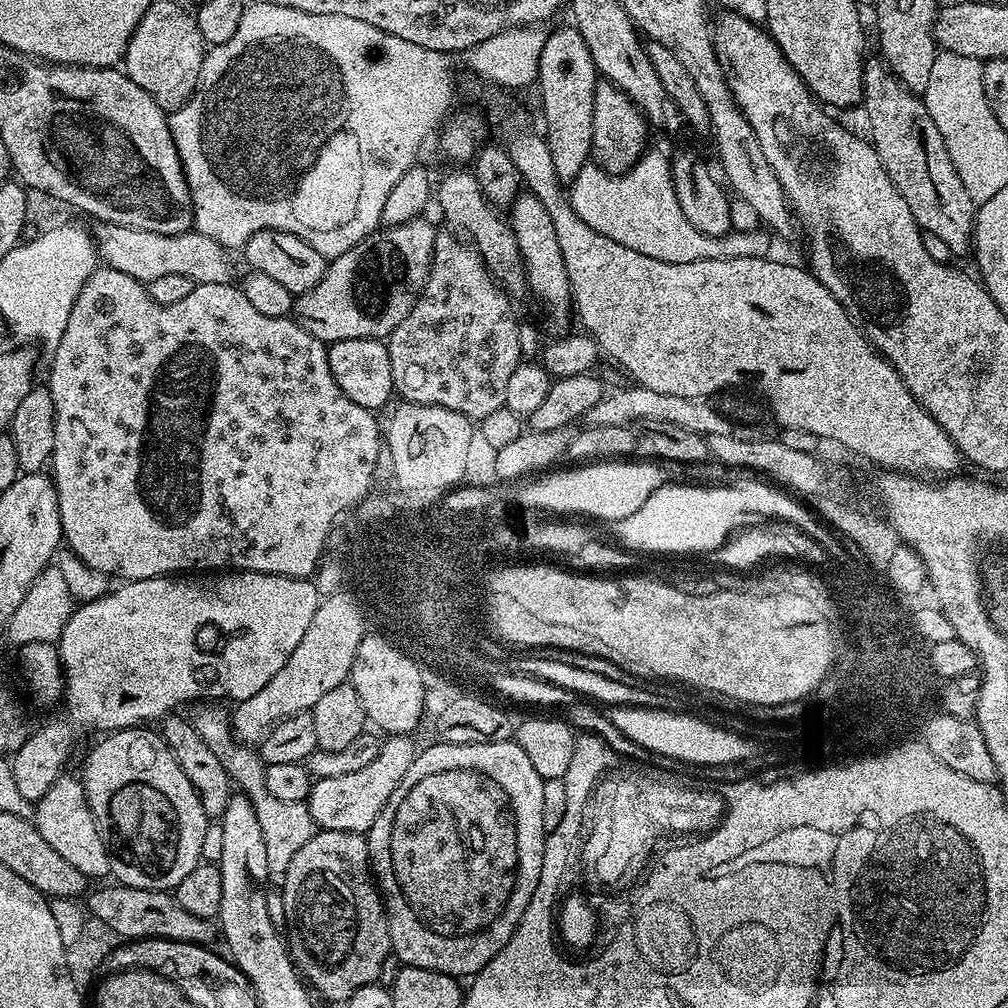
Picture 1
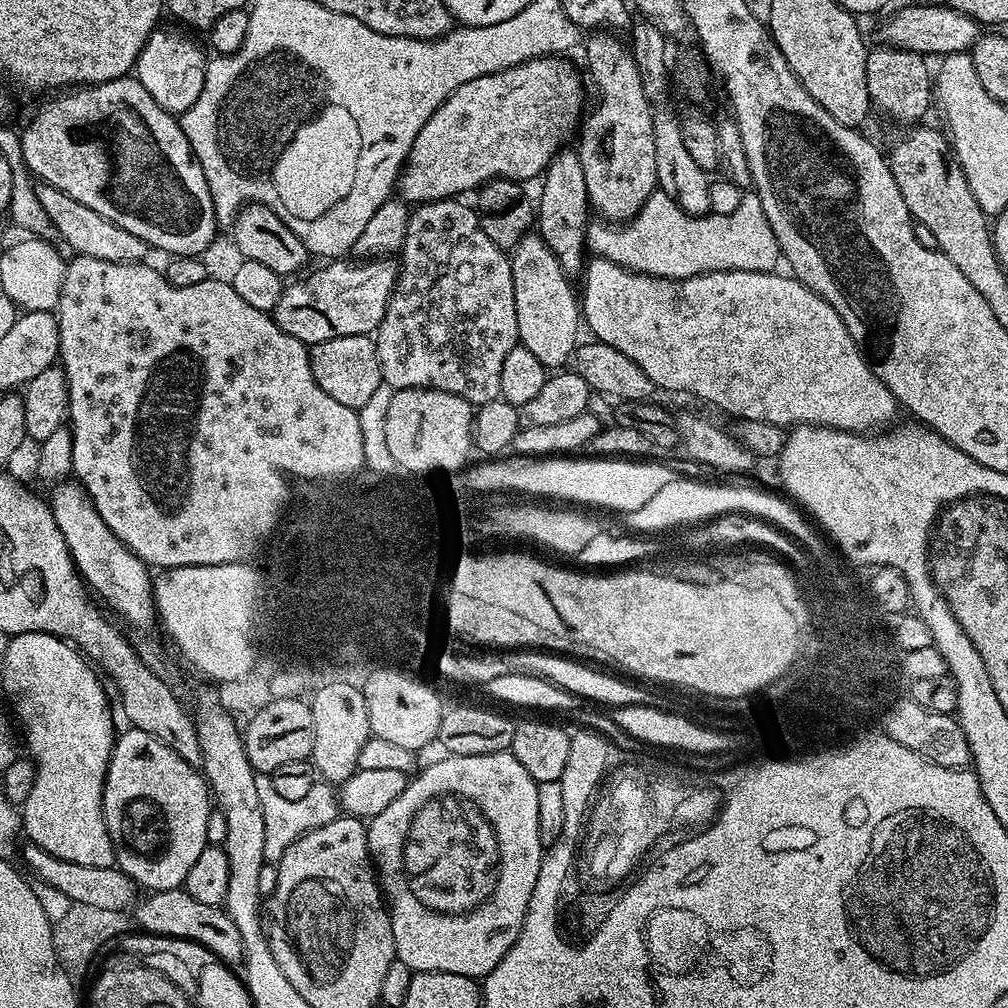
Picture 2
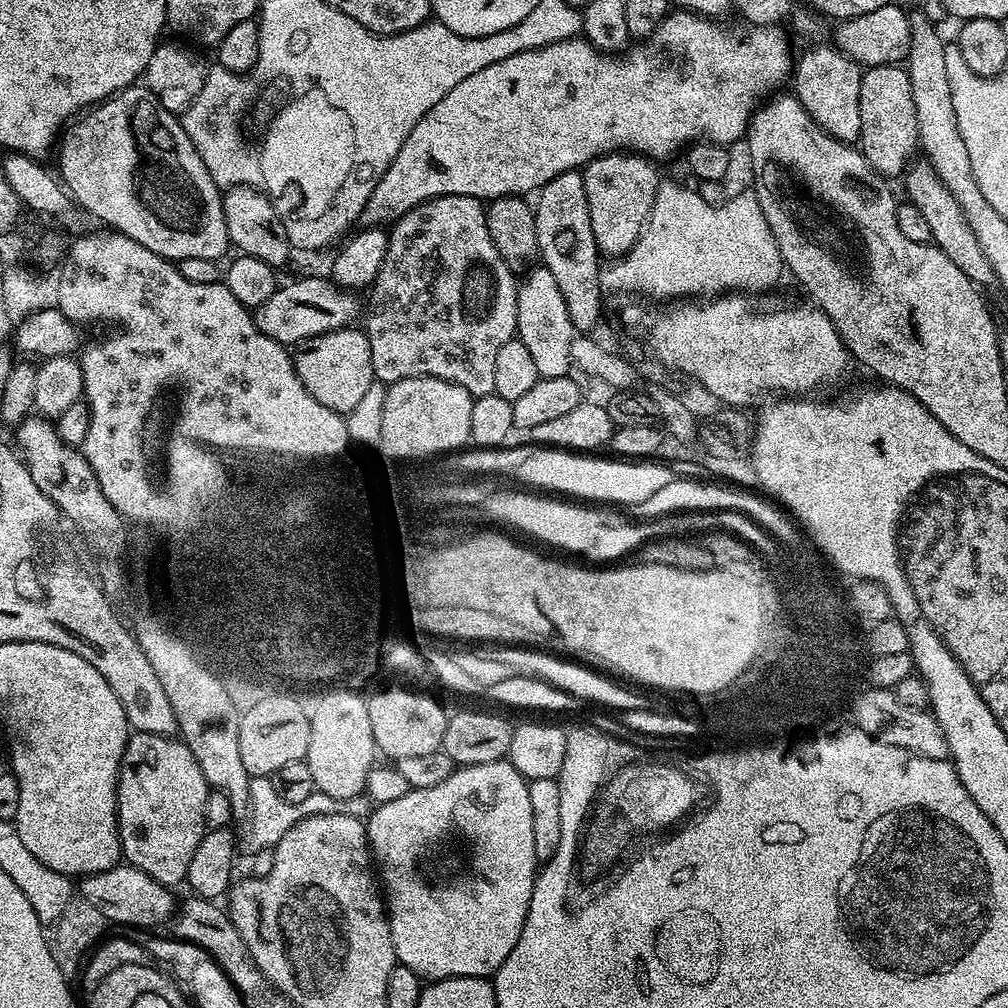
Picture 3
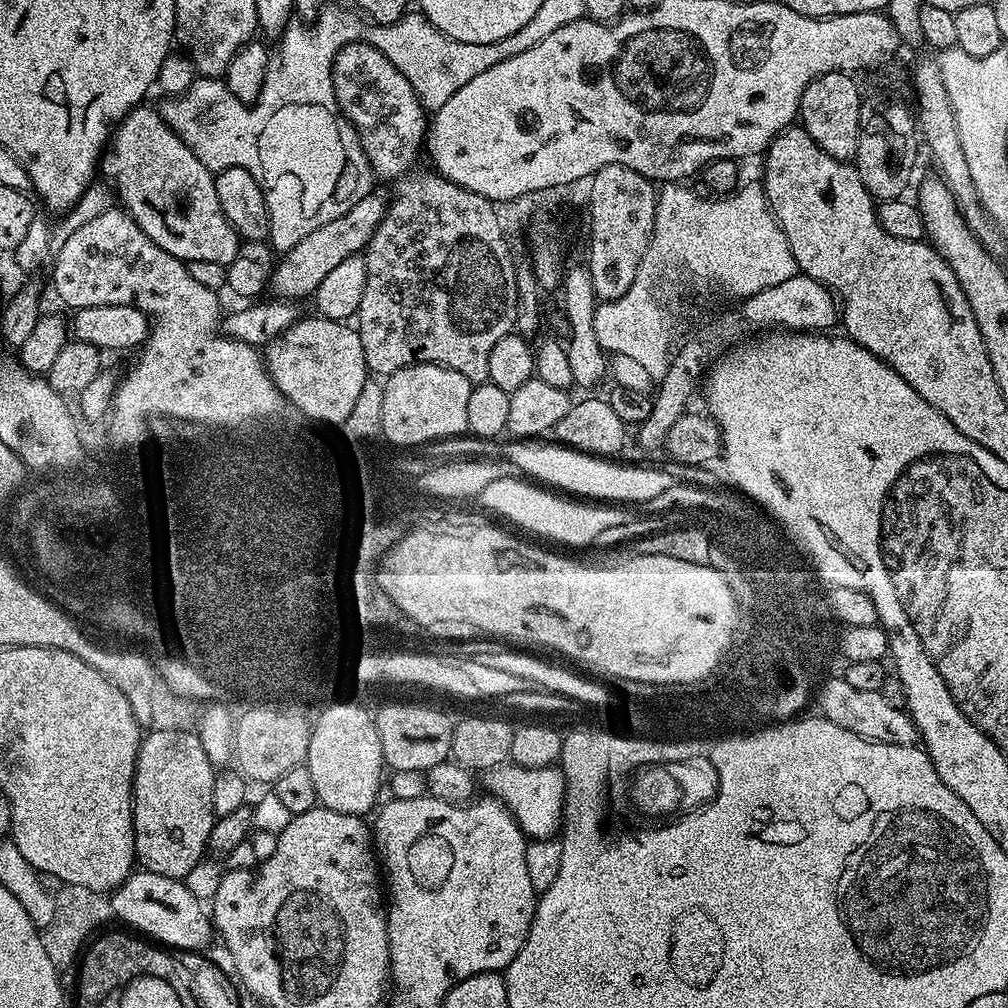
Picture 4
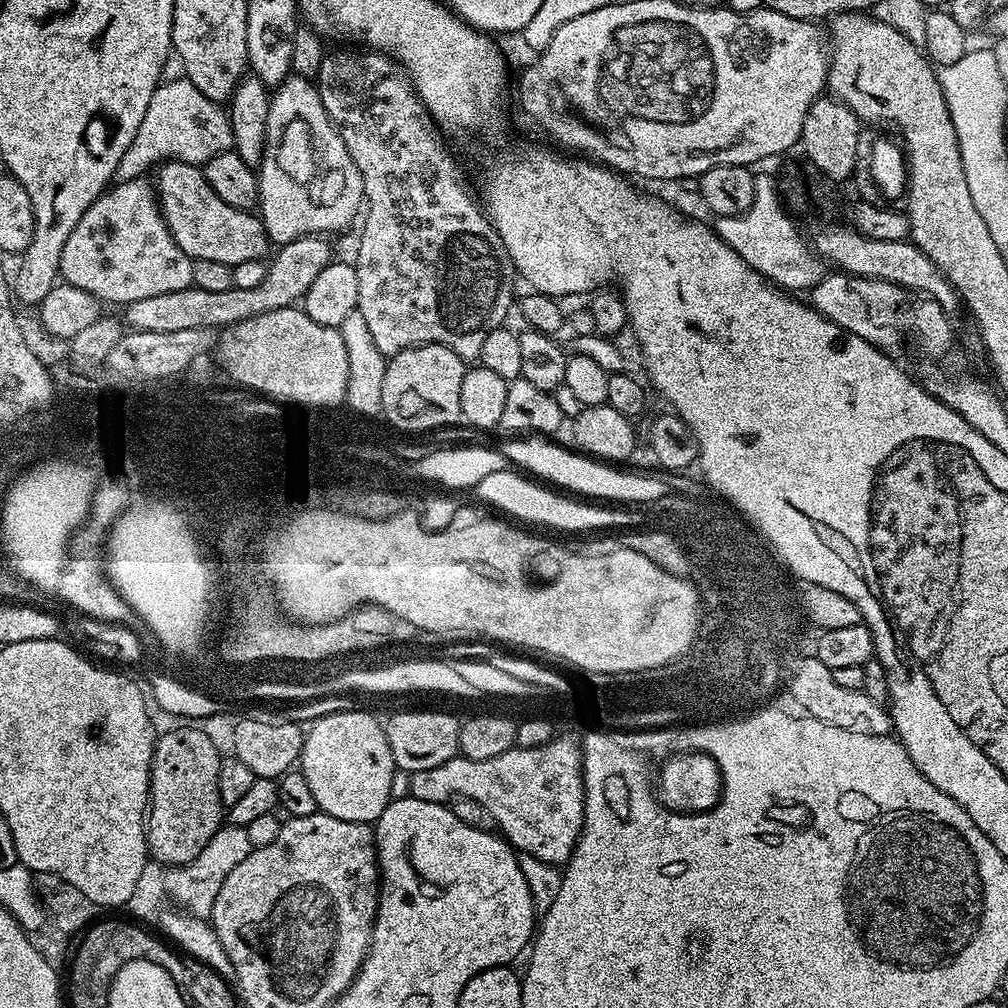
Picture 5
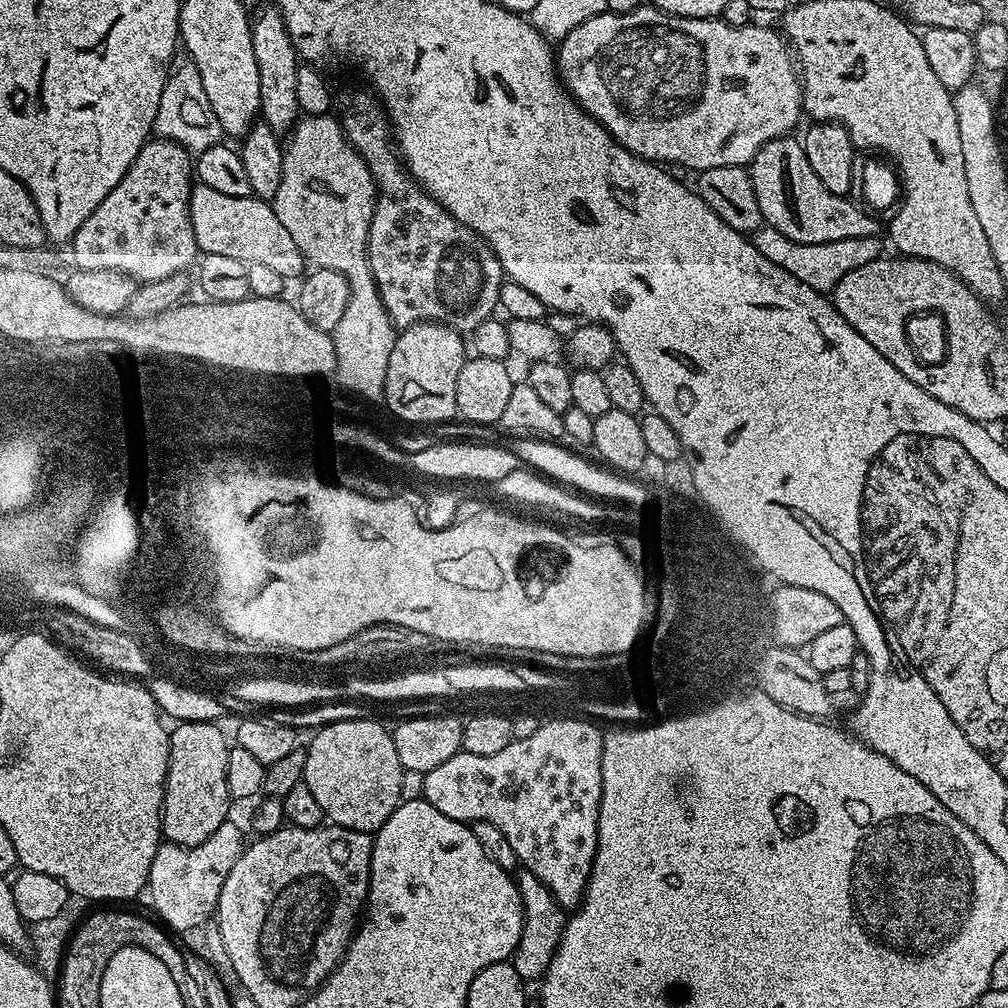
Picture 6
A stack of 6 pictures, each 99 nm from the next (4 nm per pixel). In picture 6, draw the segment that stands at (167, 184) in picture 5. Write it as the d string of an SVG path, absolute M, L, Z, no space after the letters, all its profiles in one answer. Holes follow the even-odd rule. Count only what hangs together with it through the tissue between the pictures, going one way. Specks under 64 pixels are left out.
M197 183L188 199L188 213L196 246L201 253L226 254L246 265L267 266L285 278L305 275L306 261L302 250L298 250L298 242L294 242L286 226L282 226L269 201L258 200L253 195L234 198Z

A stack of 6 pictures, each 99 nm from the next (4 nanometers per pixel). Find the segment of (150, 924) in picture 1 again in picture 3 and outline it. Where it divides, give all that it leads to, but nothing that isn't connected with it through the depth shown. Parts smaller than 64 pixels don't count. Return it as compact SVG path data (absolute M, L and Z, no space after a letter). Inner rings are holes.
M189 895L189 900L179 905L175 913L175 935L190 944L196 944L206 950L216 959L218 966L227 969L228 977L232 979L241 996L255 1002L261 999L262 993L269 989L268 980L258 970L246 942L242 942L242 934L238 934L238 926L228 917L227 911L219 903L201 900L199 896ZM220 907L220 908L219 908ZM261 991L261 992L260 992Z

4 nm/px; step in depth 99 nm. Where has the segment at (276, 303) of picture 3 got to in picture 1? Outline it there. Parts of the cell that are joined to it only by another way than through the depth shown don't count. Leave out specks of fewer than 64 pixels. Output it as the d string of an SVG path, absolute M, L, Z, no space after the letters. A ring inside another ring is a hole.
M417 218L410 223L390 228L381 227L368 235L365 240L359 240L350 250L346 250L346 254L335 257L325 267L320 281L310 290L295 297L291 315L296 323L302 326L302 330L314 334L314 338L323 340L325 345L350 338L363 340L386 338L397 328L398 323L406 318L406 314L413 308L413 302L428 280L437 235L437 231L430 223L424 221L424 218Z

